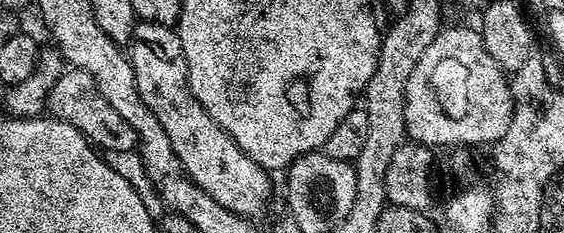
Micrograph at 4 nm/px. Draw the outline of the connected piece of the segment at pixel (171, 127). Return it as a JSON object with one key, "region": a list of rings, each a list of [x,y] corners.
{"region":[[[139,21],[134,27],[134,37],[128,46],[128,57],[134,69],[136,84],[144,104],[156,116],[156,120],[160,120],[160,128],[164,128],[164,132],[168,132],[168,140],[176,152],[176,156],[180,156],[180,164],[184,164],[190,179],[200,188],[204,188],[204,192],[208,192],[208,196],[212,196],[212,200],[216,200],[216,204],[224,204],[224,208],[228,208],[234,214],[255,216],[254,214],[260,213],[270,202],[271,175],[263,166],[256,164],[256,160],[248,157],[234,143],[232,136],[228,136],[228,132],[224,132],[224,128],[220,128],[216,124],[216,120],[212,120],[212,116],[208,116],[208,112],[200,104],[200,100],[196,100],[190,82],[186,79],[188,64],[177,29],[161,26],[155,22]]]}

